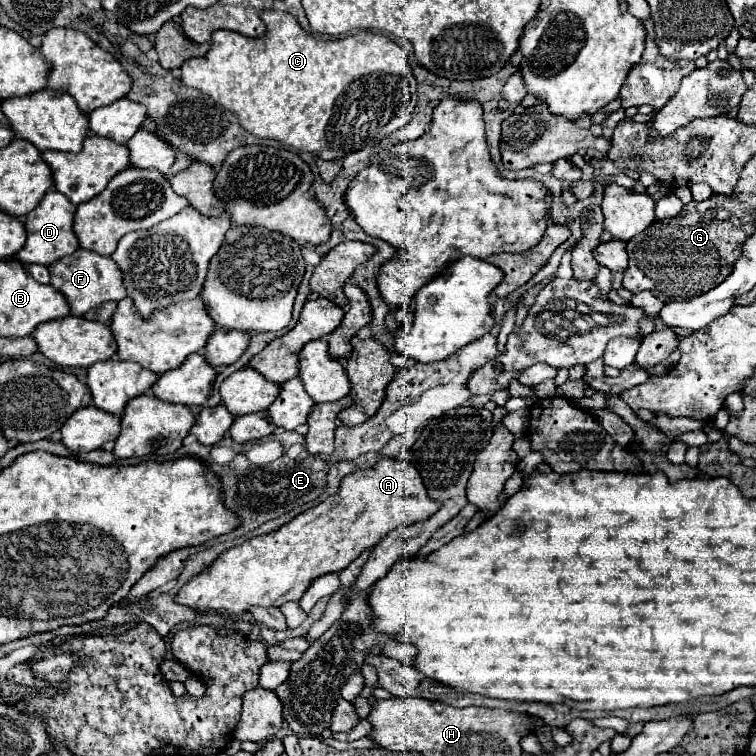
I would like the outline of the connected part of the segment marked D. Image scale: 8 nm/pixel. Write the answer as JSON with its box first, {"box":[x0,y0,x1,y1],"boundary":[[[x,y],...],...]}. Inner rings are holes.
{"box":[14,191,78,265],"boundary":[[[48,191],[44,195],[44,199],[40,201],[40,205],[26,215],[24,227],[26,227],[28,239],[26,239],[26,245],[14,257],[24,265],[30,265],[30,263],[52,265],[60,257],[72,255],[78,249],[78,241],[72,231],[74,211],[76,211],[76,207],[68,201],[66,195],[62,195],[60,191]]]}

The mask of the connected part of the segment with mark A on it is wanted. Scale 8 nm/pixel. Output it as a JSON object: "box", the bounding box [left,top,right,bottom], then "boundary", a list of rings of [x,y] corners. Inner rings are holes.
{"box":[176,457,438,615],"boundary":[[[382,457],[374,469],[360,469],[346,475],[340,481],[340,487],[326,501],[306,509],[290,523],[282,525],[278,531],[252,537],[242,545],[224,551],[204,573],[196,575],[188,585],[182,587],[176,601],[188,605],[196,611],[216,611],[224,615],[240,615],[250,609],[250,605],[260,607],[280,607],[286,601],[296,601],[308,589],[312,579],[324,573],[336,573],[348,567],[364,549],[372,549],[382,537],[386,537],[392,529],[400,525],[412,525],[414,521],[422,521],[438,509],[436,503],[430,503],[426,487],[418,471],[404,461]]]}

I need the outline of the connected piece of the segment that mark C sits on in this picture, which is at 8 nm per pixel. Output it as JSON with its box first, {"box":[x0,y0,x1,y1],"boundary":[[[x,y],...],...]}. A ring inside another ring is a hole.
{"box":[180,9,418,161],"boundary":[[[274,9],[262,13],[262,21],[266,23],[266,35],[260,37],[260,39],[244,37],[244,35],[238,35],[238,33],[232,33],[232,31],[216,31],[212,35],[212,47],[210,47],[210,51],[204,57],[188,59],[188,61],[182,63],[180,81],[184,85],[188,85],[188,87],[194,87],[194,89],[202,91],[204,95],[208,95],[216,103],[220,103],[224,109],[232,111],[238,117],[242,129],[246,129],[254,137],[276,139],[276,141],[280,141],[280,143],[284,143],[288,147],[294,147],[298,151],[320,155],[320,159],[324,159],[324,161],[344,159],[348,153],[354,153],[354,151],[360,151],[360,149],[364,149],[368,145],[374,145],[374,143],[382,141],[384,137],[400,131],[408,123],[408,119],[410,119],[410,115],[412,115],[412,111],[416,107],[416,101],[418,101],[418,97],[416,97],[416,79],[414,79],[412,67],[408,65],[406,53],[394,41],[390,41],[388,37],[384,37],[380,33],[372,33],[372,31],[362,31],[362,33],[348,35],[348,37],[334,39],[334,41],[332,39],[320,39],[320,37],[314,37],[314,35],[306,33],[290,13],[274,11]]]}

